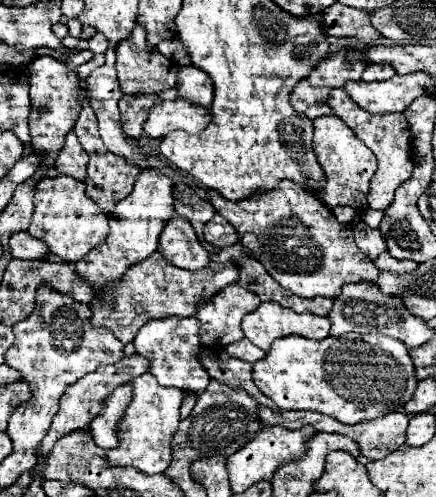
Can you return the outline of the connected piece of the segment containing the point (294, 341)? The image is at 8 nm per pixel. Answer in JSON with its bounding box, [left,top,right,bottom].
[253,334,417,424]

